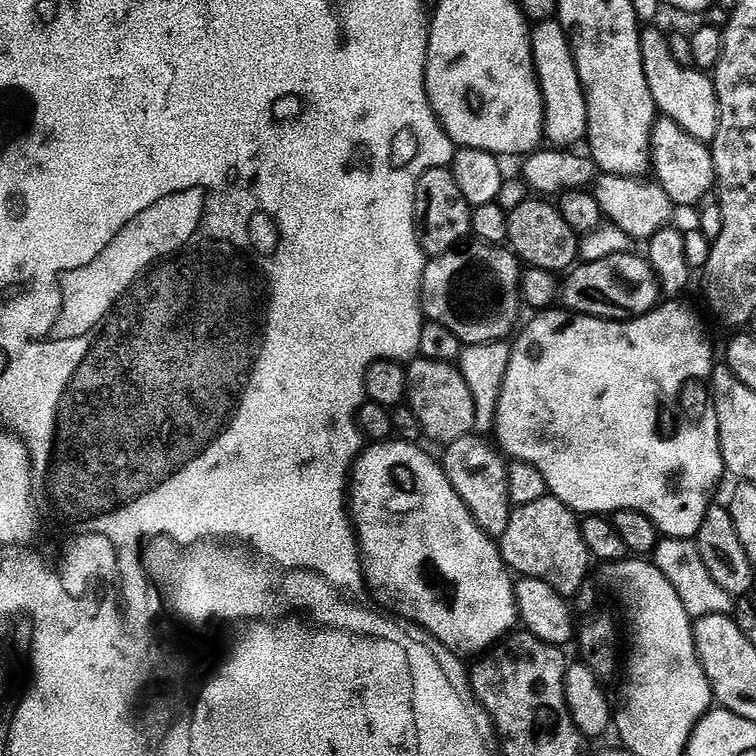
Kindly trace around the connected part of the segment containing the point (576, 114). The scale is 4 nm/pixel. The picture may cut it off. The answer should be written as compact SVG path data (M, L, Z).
M553 18L551 20L541 20L532 28L532 53L534 54L534 62L536 63L536 77L540 80L540 89L544 95L544 130L549 141L553 140L553 145L559 146L561 149L568 150L576 143L583 141L588 134L588 103L584 97L584 87L580 85L580 79L578 78L578 66L576 65L576 59L572 53L572 45L570 43L570 33L566 31L560 24L559 19Z

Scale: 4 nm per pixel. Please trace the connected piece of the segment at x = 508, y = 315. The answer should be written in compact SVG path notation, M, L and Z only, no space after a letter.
M472 242L445 256L429 259L424 265L424 315L431 323L454 330L461 345L508 340L517 331L520 306L522 308L522 261L507 246Z

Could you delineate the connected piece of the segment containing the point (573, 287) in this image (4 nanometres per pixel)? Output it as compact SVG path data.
M635 251L610 254L598 262L577 263L567 273L562 284L562 304L569 312L581 316L596 316L599 320L631 320L645 316L661 303L660 282L652 263Z

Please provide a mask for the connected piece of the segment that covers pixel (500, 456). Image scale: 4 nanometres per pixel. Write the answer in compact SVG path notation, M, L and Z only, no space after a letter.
M469 434L458 438L447 445L445 456L442 456L442 467L454 490L468 504L473 518L489 536L499 538L506 534L506 526L510 526L510 518L514 505L508 485L508 466L503 451L491 439L483 440L477 434Z

